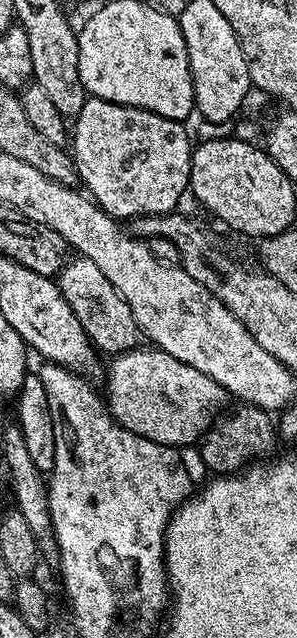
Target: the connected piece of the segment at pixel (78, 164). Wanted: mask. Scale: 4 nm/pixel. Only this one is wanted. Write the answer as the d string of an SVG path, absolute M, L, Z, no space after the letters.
M88 96L79 114L73 118L73 160L82 188L110 217L116 219L156 217L172 212L191 184L193 141L187 138L187 127L184 122L165 119L153 111Z

